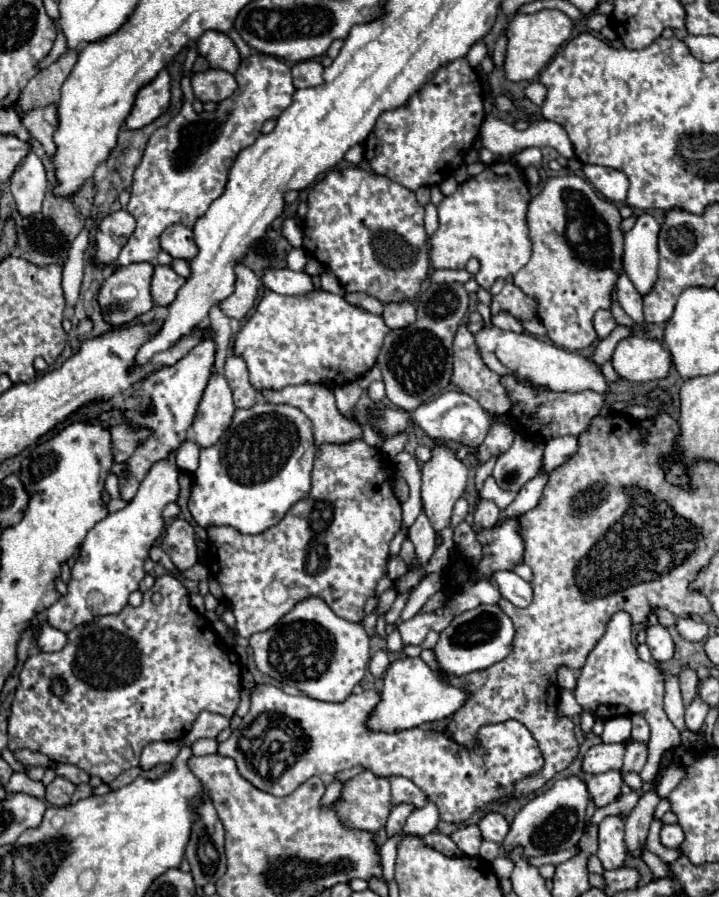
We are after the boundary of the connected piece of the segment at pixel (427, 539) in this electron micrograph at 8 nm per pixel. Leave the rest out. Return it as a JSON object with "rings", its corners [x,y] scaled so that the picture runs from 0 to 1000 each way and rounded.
{"rings":[[[587,566],[587,573],[579,577],[576,586],[567,591],[567,600],[579,609],[579,627],[584,633],[592,633],[601,615],[604,615],[604,591],[598,586],[598,580]]]}

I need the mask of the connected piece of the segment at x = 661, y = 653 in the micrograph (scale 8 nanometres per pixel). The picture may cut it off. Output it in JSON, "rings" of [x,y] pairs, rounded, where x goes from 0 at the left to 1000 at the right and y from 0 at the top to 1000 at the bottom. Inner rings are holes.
{"rings":[[[921,696],[901,700],[898,718],[912,738],[929,738],[937,731],[937,716],[932,711],[932,705]]]}

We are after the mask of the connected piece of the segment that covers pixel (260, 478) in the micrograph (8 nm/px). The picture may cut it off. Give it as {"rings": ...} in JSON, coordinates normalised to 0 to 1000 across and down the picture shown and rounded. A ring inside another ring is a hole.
{"rings":[[[359,448],[350,455],[328,457],[320,477],[312,486],[289,499],[278,502],[278,520],[270,526],[270,542],[264,551],[264,573],[275,586],[323,586],[334,595],[362,595],[387,584],[406,562],[431,551],[431,531],[437,520],[439,497],[431,466],[401,450]]]}

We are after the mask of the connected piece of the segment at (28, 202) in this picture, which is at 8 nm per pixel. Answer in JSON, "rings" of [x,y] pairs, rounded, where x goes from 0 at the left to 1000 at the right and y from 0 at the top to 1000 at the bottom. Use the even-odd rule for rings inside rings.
{"rings":[[[43,168],[33,183],[28,183],[28,187],[14,198],[14,212],[31,241],[42,241],[56,234],[64,207],[64,187],[56,176]]]}

